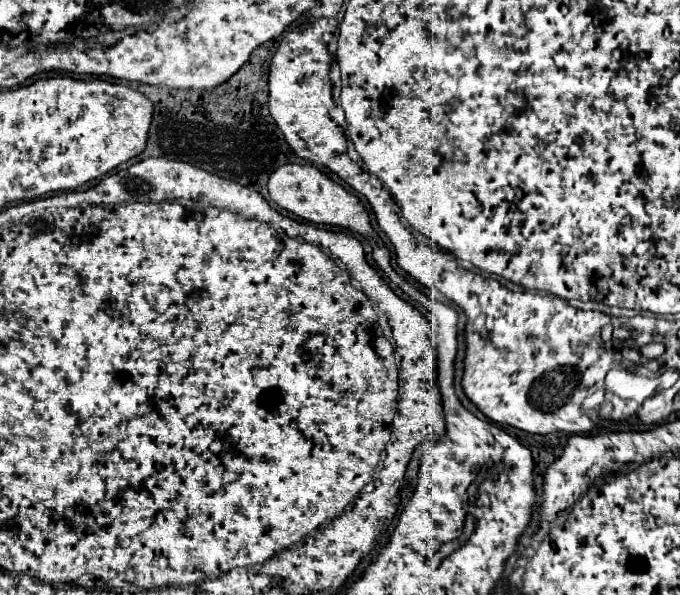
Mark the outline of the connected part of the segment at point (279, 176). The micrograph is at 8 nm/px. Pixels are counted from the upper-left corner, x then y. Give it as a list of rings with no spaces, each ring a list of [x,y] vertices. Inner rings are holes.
[[[286,163],[286,165],[280,165],[272,175],[270,175],[270,181],[268,181],[268,191],[270,191],[270,197],[272,201],[306,219],[306,221],[312,221],[312,223],[320,223],[320,225],[336,225],[336,227],[346,227],[354,233],[360,233],[364,235],[366,239],[378,239],[372,225],[370,225],[370,217],[368,217],[368,211],[364,209],[364,205],[360,203],[360,199],[346,191],[342,185],[334,183],[328,175],[324,175],[320,169],[316,169],[314,165],[300,165],[300,163]]]

